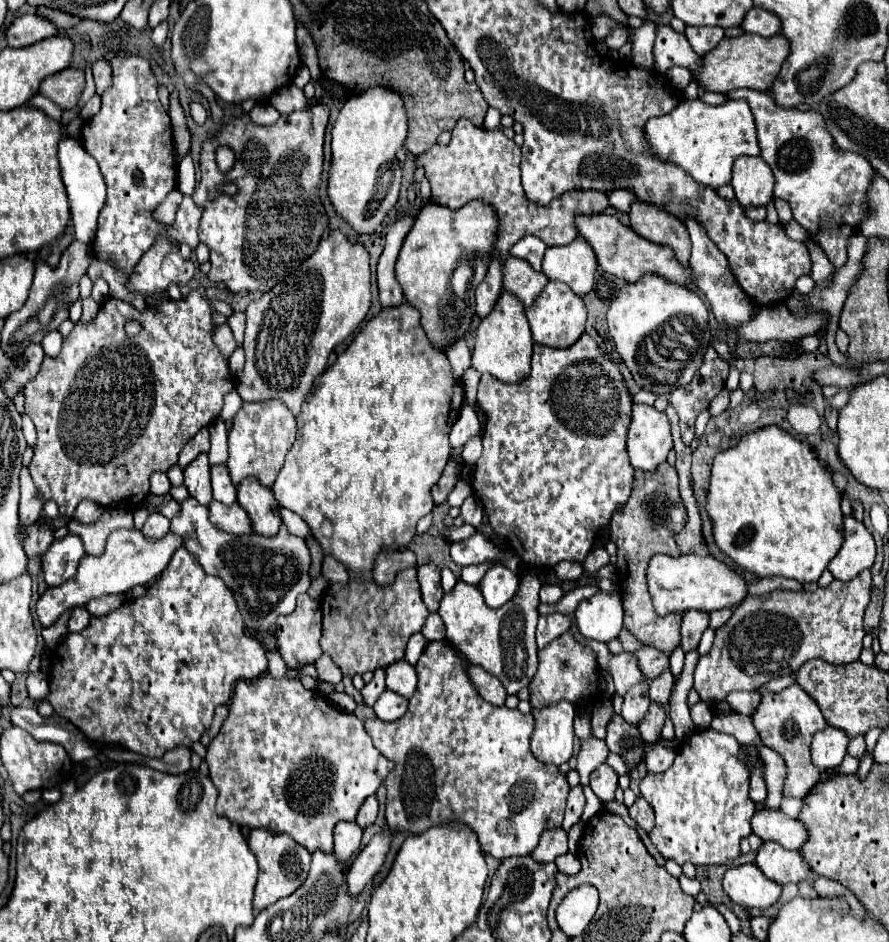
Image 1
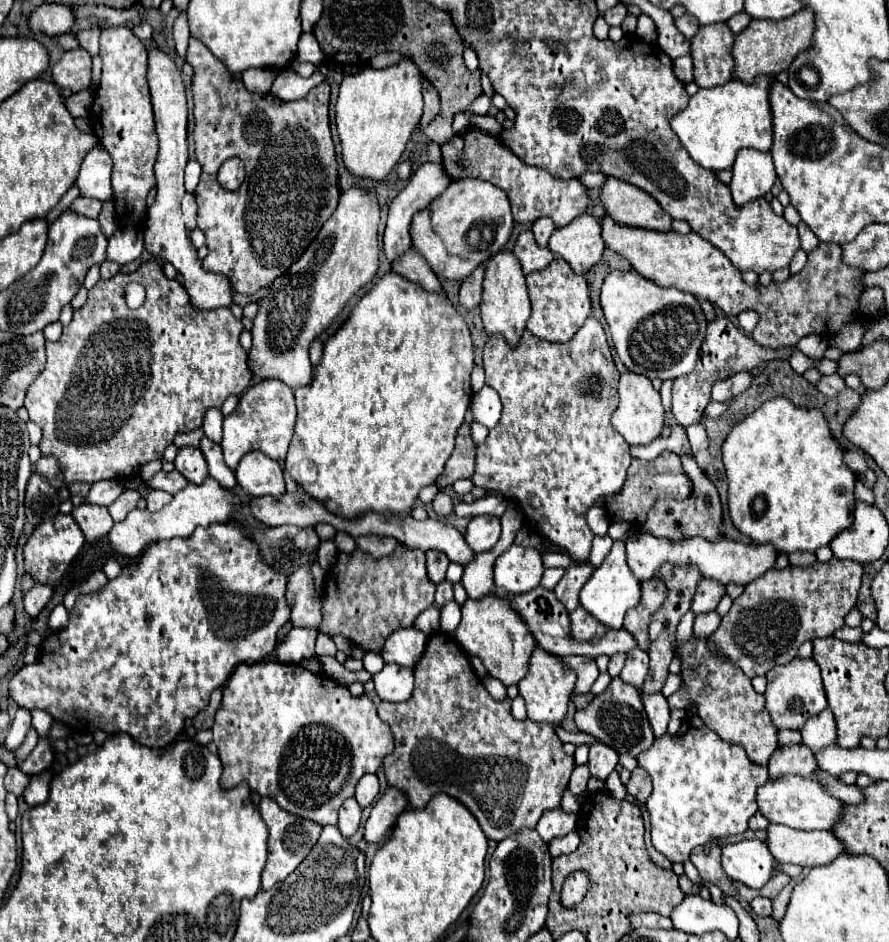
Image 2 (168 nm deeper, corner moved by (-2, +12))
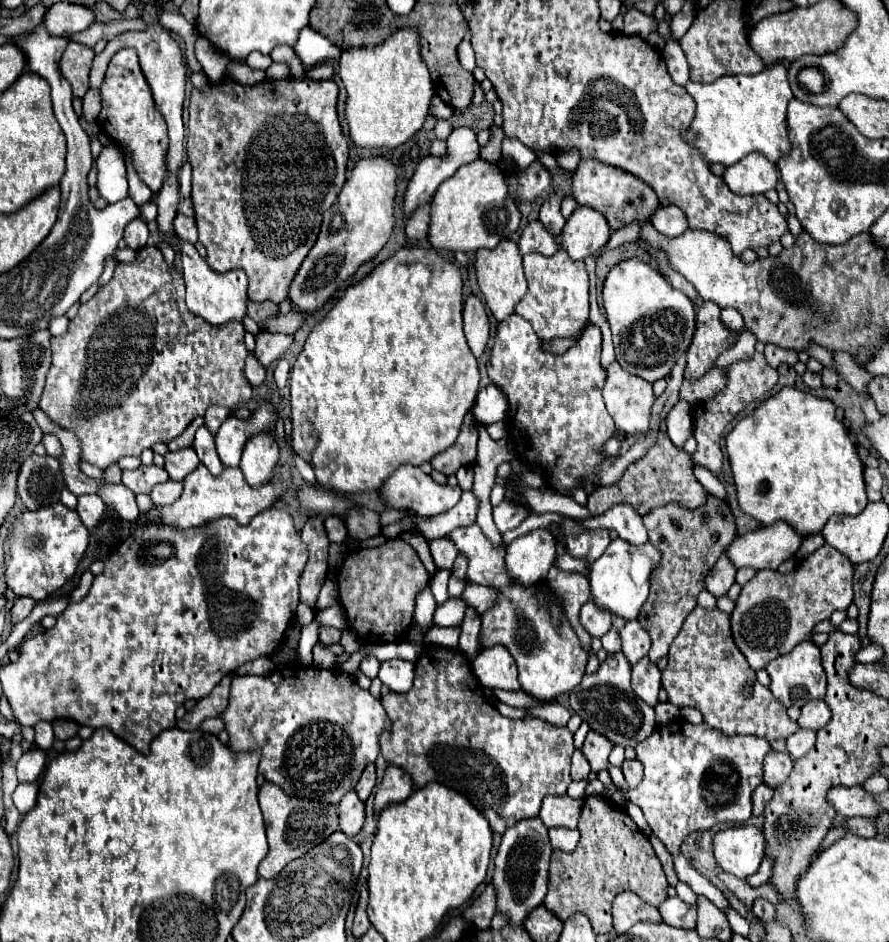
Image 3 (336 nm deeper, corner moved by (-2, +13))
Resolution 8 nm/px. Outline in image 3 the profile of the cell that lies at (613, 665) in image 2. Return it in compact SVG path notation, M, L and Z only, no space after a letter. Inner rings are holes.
M620 617L614 619L612 629L602 637L602 647L612 655L612 653L620 653L620 629L624 627L624 621Z

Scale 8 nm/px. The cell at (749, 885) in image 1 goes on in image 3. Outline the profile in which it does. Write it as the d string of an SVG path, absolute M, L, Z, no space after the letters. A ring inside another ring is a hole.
M740 825L718 831L714 835L716 863L738 879L754 875L766 857L766 841L760 829L754 825Z

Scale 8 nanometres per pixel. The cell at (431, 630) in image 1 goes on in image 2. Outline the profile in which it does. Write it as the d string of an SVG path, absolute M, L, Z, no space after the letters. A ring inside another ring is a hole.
M450 580L440 582L440 586L436 590L436 604L442 608L442 604L448 602L448 600L452 600L452 598L454 598L454 584Z

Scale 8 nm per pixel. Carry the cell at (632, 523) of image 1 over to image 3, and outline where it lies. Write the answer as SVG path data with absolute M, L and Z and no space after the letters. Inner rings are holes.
M660 433L656 445L642 459L632 463L616 485L592 491L592 495L588 497L588 509L594 515L602 515L608 509L624 503L632 505L632 509L636 509L640 515L646 515L650 509L662 507L672 499L698 499L698 505L702 505L706 501L706 489L692 475L690 455L686 451L676 449L666 433Z

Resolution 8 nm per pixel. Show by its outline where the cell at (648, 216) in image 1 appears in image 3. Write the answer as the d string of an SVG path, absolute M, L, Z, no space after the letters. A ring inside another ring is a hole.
M596 159L580 161L578 169L574 171L572 191L574 191L574 199L578 201L578 205L586 205L586 207L600 211L612 229L622 229L634 221L638 221L640 225L650 223L652 213L656 213L656 209L660 209L660 201L648 185L644 185L634 175L630 175L622 169L604 165Z

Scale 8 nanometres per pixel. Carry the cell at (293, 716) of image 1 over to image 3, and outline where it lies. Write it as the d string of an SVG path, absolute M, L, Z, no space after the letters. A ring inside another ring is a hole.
M314 665L278 669L268 675L234 677L228 709L224 709L220 719L230 735L230 751L260 751L258 773L268 783L276 783L290 797L324 801L324 805L338 805L340 799L354 789L364 767L374 763L380 755L380 733L392 725L380 701L370 691L360 689L354 677L336 669L318 669Z

